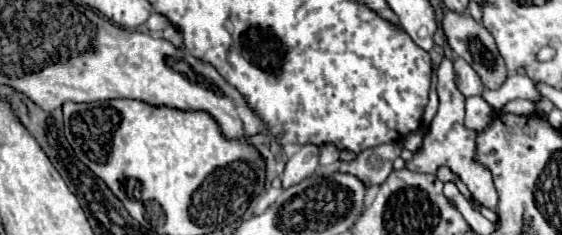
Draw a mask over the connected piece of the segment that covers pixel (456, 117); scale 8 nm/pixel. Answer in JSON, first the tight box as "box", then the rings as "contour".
{"box":[406,58,498,208],"contour":[[[442,58],[440,62],[440,68],[438,68],[438,98],[440,98],[440,106],[438,106],[438,112],[424,136],[424,142],[422,146],[418,148],[416,156],[406,162],[408,170],[414,170],[414,172],[426,172],[426,174],[436,174],[436,170],[440,166],[448,166],[454,174],[458,174],[462,178],[462,182],[468,184],[468,188],[472,190],[474,198],[488,206],[488,208],[496,208],[498,204],[498,194],[494,190],[494,182],[492,182],[492,174],[486,166],[478,164],[474,160],[474,148],[476,148],[476,132],[474,130],[468,130],[464,126],[464,102],[466,98],[462,96],[462,92],[456,88],[456,82],[454,82],[454,64],[450,58]]]}

